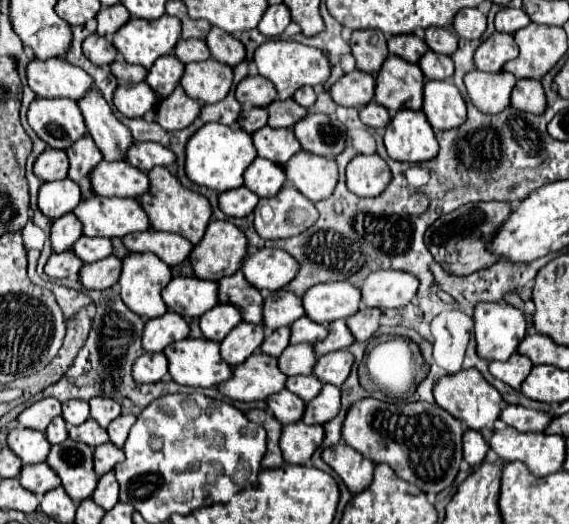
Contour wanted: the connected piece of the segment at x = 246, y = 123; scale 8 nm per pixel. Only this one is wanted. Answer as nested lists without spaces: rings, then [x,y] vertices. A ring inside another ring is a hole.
[[[248,106],[242,110],[240,118],[238,118],[238,124],[242,130],[246,130],[248,134],[254,134],[256,130],[260,130],[262,126],[268,124],[268,110],[266,108],[254,108],[254,106]]]

